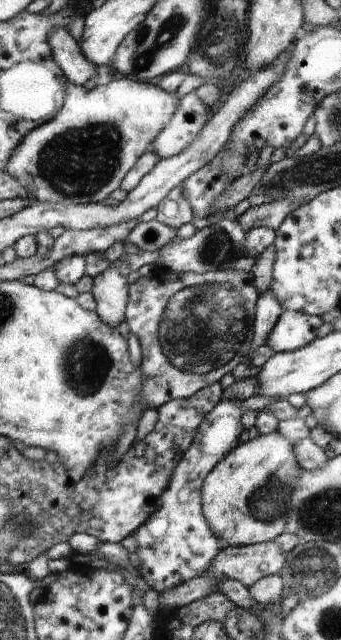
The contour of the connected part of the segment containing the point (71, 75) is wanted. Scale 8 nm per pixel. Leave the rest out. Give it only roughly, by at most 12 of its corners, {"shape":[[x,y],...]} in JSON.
{"shape":[[68,29],[47,36],[55,62],[73,84],[83,86],[104,69],[85,60]]}

